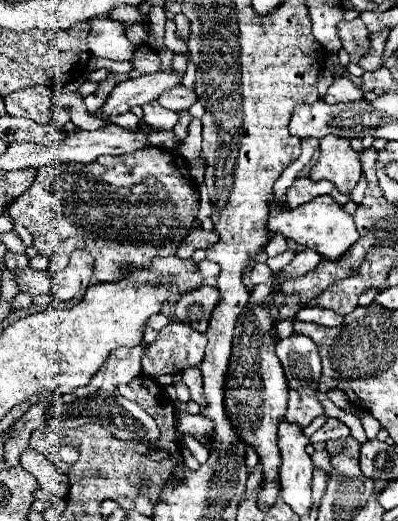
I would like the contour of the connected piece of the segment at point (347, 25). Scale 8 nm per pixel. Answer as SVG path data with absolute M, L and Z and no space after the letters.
M355 18L351 22L341 20L341 24L337 24L337 30L339 30L339 38L341 38L343 48L349 52L349 56L355 62L361 56L365 56L365 52L369 48L369 30L361 22L361 18Z

